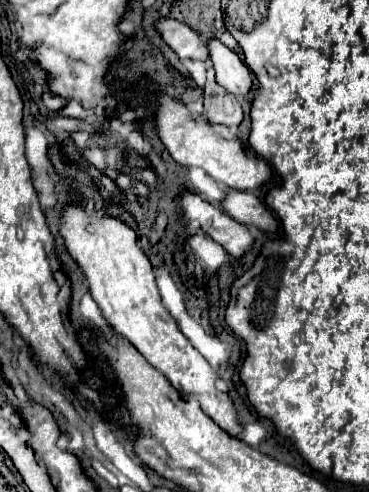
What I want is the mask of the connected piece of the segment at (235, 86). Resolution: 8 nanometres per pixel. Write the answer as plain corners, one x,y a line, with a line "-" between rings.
211,38
209,44
209,56
213,60
213,68
217,72
217,82
227,88
229,92
237,96
245,96
251,90
251,74
249,68
239,60
237,54
233,54
229,48
225,48
217,38

